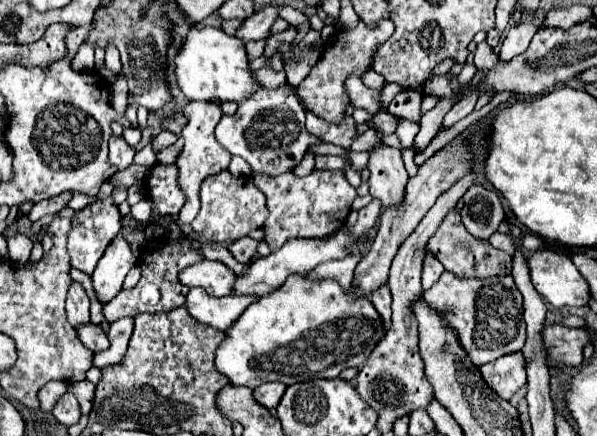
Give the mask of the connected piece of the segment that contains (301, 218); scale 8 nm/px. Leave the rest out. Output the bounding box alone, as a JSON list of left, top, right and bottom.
[251,171,357,251]

